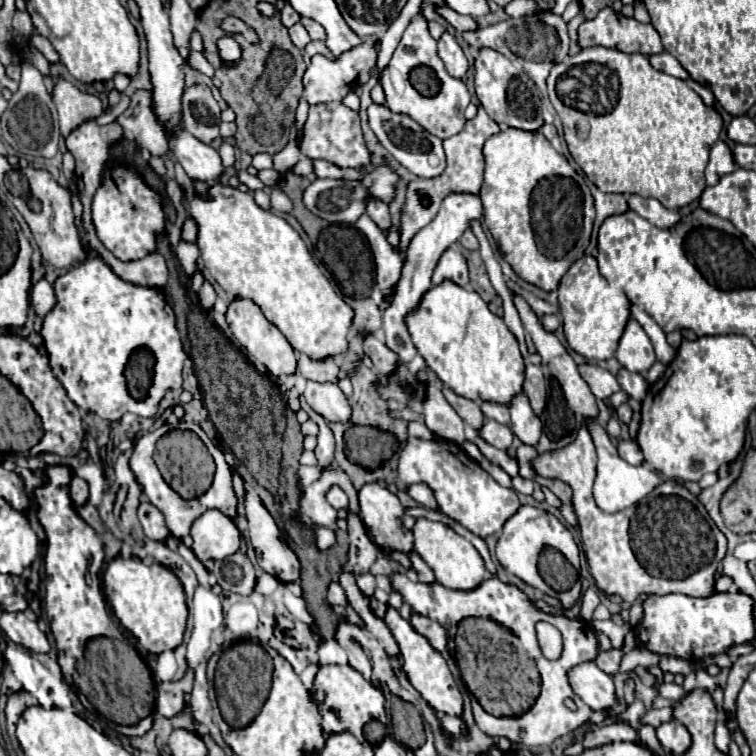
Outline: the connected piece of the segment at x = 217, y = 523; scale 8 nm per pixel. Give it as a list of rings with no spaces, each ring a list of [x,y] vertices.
[[[206,510],[192,524],[190,536],[194,540],[194,554],[200,562],[222,560],[240,548],[240,532],[236,524],[218,510]]]

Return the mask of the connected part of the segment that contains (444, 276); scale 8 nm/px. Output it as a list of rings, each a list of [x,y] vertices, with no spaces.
[[[448,248],[442,254],[442,258],[440,258],[440,262],[438,262],[436,270],[434,270],[432,284],[440,284],[442,280],[452,280],[458,286],[466,286],[468,284],[468,266],[466,266],[466,260],[460,254],[460,250]]]

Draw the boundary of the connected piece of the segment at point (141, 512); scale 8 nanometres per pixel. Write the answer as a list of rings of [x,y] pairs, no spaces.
[[[142,502],[142,504],[140,504],[140,508],[138,508],[138,518],[140,518],[140,524],[142,524],[142,528],[144,528],[144,534],[146,534],[148,538],[162,542],[162,540],[166,540],[166,538],[170,536],[168,528],[166,528],[166,524],[164,524],[162,512],[160,512],[156,506],[152,506],[150,502]]]

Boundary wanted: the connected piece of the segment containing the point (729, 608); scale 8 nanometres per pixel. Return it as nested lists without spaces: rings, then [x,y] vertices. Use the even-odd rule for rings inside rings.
[[[716,592],[706,598],[690,598],[684,594],[652,594],[642,602],[644,618],[636,626],[636,634],[640,644],[654,654],[696,662],[704,656],[726,654],[732,646],[754,640],[752,604],[752,598],[742,592]]]

